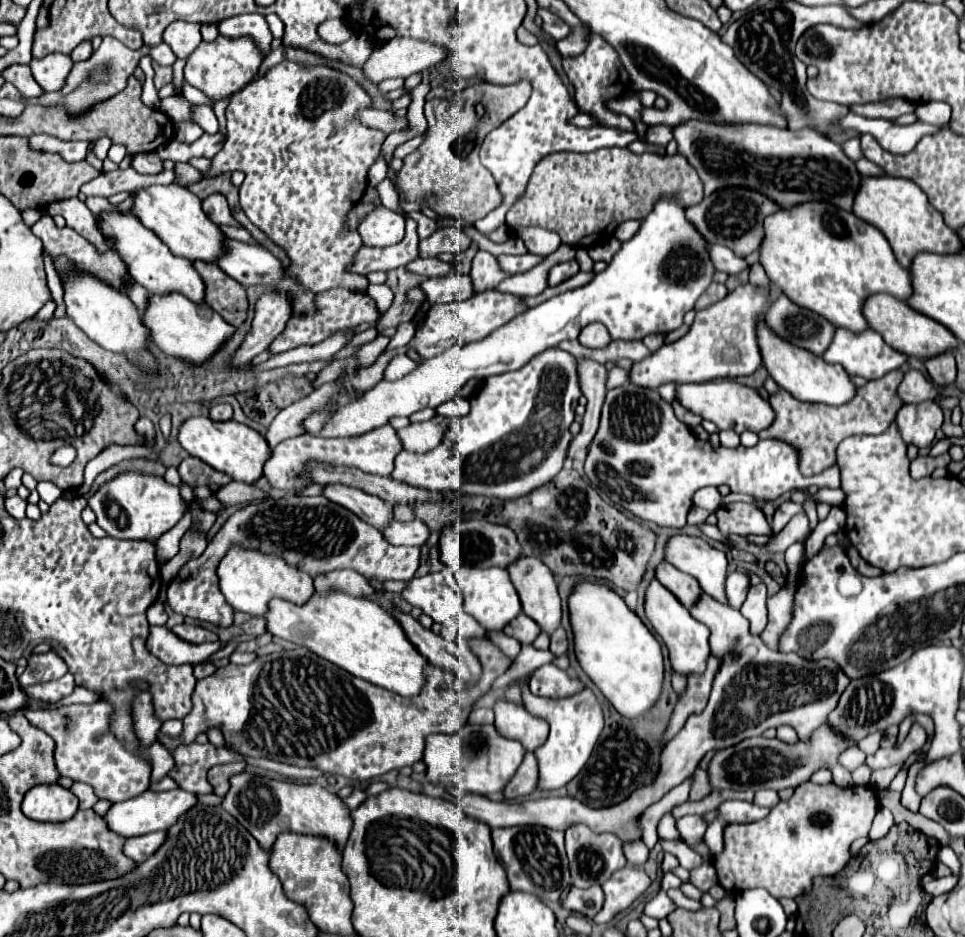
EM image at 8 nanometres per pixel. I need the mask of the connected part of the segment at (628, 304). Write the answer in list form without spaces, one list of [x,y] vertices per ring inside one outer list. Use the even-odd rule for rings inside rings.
[[[662,195],[652,213],[642,221],[638,233],[622,243],[622,247],[616,251],[616,255],[612,257],[612,261],[608,263],[608,267],[602,273],[596,273],[594,279],[574,291],[566,291],[560,293],[532,309],[526,309],[524,313],[520,313],[518,317],[514,317],[512,321],[508,321],[506,325],[502,325],[500,329],[496,329],[494,333],[490,333],[488,337],[462,345],[462,347],[450,347],[444,353],[440,353],[438,357],[426,359],[422,363],[422,369],[416,369],[416,375],[406,375],[406,381],[386,382],[380,381],[370,391],[364,393],[364,397],[360,397],[358,401],[340,407],[330,421],[324,425],[324,429],[318,433],[320,437],[350,437],[350,435],[362,435],[374,427],[382,427],[388,423],[390,417],[394,415],[404,415],[410,417],[414,411],[432,407],[436,409],[438,405],[446,403],[448,399],[452,399],[470,379],[486,379],[490,375],[500,375],[506,371],[514,371],[524,367],[534,355],[542,353],[548,347],[556,347],[560,341],[564,339],[576,339],[580,329],[586,327],[592,321],[600,321],[608,327],[612,339],[644,339],[650,333],[670,333],[674,329],[678,329],[684,321],[684,315],[694,309],[698,297],[710,287],[712,277],[714,277],[714,263],[710,259],[710,243],[702,237],[702,233],[698,233],[698,229],[694,229],[694,225],[690,225],[690,221],[686,221],[686,213],[684,207],[678,203],[676,195]]]

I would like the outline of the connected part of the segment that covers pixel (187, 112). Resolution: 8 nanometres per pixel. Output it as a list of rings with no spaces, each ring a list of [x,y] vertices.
[[[172,95],[172,97],[162,99],[160,111],[166,113],[172,123],[192,121],[192,105],[182,95]]]

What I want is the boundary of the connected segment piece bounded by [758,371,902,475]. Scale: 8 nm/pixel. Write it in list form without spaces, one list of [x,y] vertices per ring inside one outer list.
[[[890,371],[882,379],[868,381],[864,387],[858,389],[858,395],[840,407],[830,407],[822,403],[804,403],[794,399],[788,391],[780,389],[780,393],[770,395],[770,405],[776,413],[774,423],[764,429],[760,439],[776,437],[782,441],[790,441],[800,449],[800,469],[804,475],[820,473],[832,465],[836,465],[836,447],[842,439],[850,435],[880,435],[884,433],[894,417],[896,411],[902,407],[902,401],[896,397],[896,389],[902,381],[902,371]]]

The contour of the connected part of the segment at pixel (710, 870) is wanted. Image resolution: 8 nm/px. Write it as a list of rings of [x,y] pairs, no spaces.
[[[712,855],[702,857],[702,865],[690,871],[690,883],[696,885],[700,891],[708,891],[716,885],[716,869],[712,865]]]

